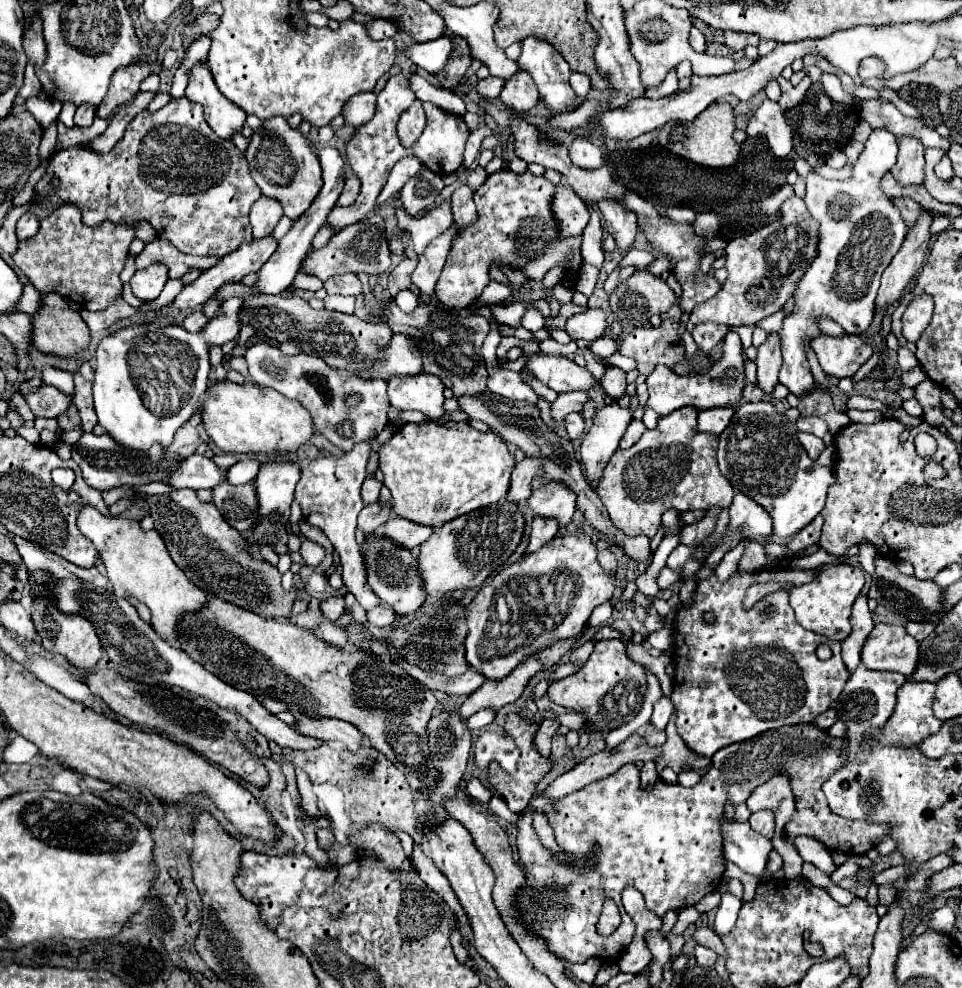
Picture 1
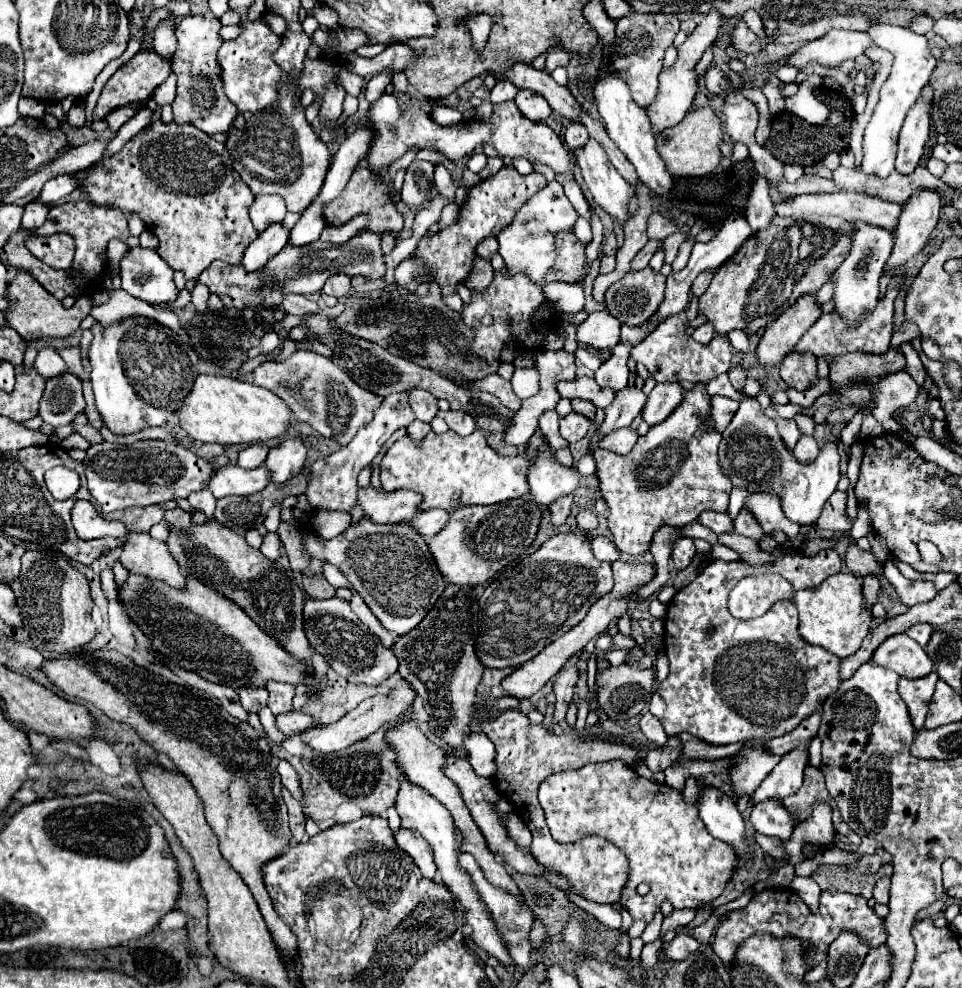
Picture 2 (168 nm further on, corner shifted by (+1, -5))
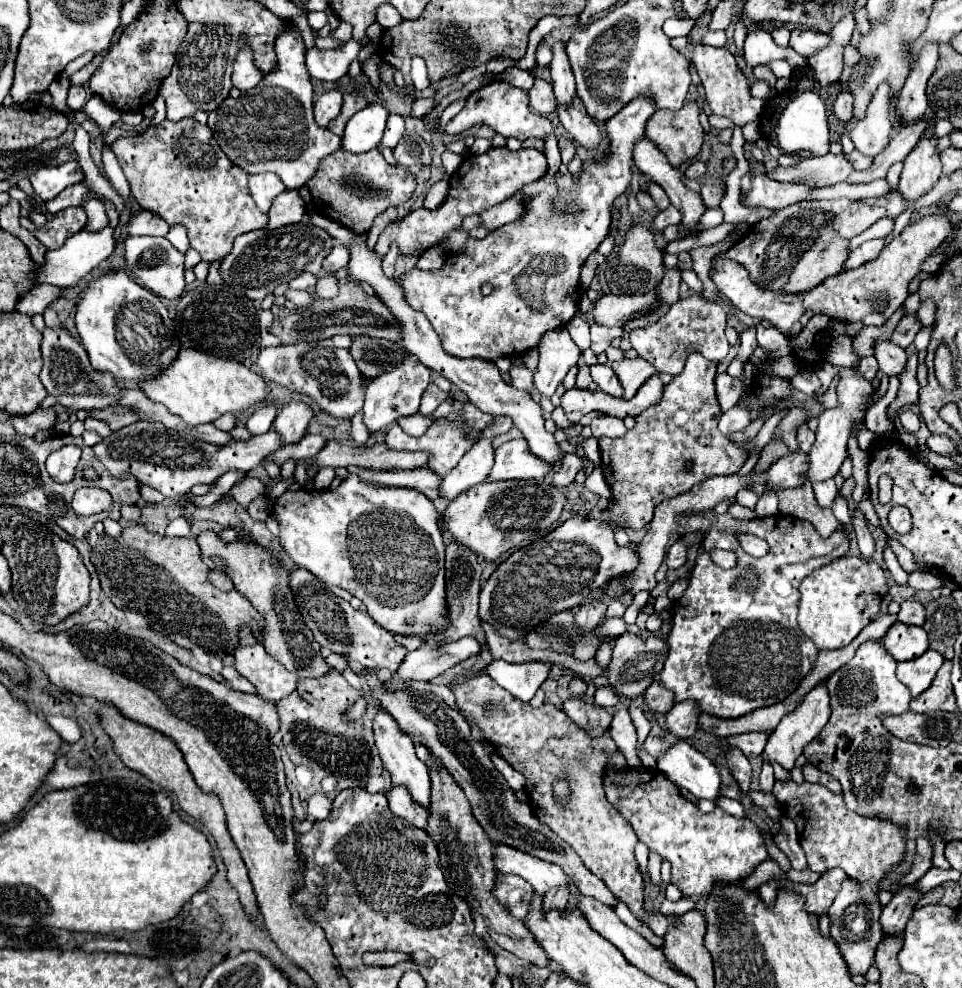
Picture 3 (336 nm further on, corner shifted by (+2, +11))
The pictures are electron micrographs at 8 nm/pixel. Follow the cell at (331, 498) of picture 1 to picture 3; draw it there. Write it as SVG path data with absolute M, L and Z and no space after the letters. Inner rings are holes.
M408 354L408 358L404 358L402 364L398 364L394 370L372 378L370 384L366 386L364 396L364 424L368 426L368 430L376 432L390 426L394 420L402 416L416 414L422 392L426 390L428 384L430 384L430 370L414 354Z

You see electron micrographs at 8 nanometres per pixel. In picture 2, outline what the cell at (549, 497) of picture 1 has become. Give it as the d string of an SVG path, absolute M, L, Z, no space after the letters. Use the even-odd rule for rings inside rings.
M551 448L547 450L547 456L539 458L539 464L535 464L535 468L527 474L531 500L539 506L549 506L561 496L571 494L577 486L581 486L581 480L595 480L595 476L583 478L575 468L559 464L553 458Z

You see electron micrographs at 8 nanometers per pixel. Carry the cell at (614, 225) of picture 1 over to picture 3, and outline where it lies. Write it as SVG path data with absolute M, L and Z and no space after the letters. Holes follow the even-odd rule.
M578 96L572 98L570 104L558 104L558 116L562 126L570 132L570 136L584 148L596 150L600 140L604 138L594 120L588 118L586 108Z

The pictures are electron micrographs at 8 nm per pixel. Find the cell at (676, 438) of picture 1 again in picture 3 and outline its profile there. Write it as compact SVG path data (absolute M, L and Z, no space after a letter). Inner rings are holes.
M698 352L690 354L684 370L670 384L664 386L658 404L650 406L646 412L636 416L636 426L632 430L628 430L620 438L600 438L602 472L612 490L612 504L610 504L612 522L640 530L642 526L650 524L654 508L662 500L690 490L694 484L702 482L708 476L736 474L744 466L748 450L740 448L740 444L730 442L722 432L718 432L718 416L722 414L722 410L714 392L714 376L716 376L716 362L706 360Z

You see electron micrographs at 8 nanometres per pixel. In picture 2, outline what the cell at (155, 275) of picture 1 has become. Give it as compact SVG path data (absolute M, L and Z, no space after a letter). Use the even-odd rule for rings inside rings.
M131 248L121 260L121 288L149 304L171 302L177 298L173 268L147 248Z

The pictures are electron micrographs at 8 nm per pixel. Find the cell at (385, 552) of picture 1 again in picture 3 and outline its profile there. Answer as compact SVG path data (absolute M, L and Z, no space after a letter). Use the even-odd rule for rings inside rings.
M348 472L336 490L286 490L272 502L272 518L280 526L280 546L294 564L310 570L324 584L334 584L360 598L366 612L390 634L428 636L450 624L446 608L444 542L434 504L414 488L378 486Z

